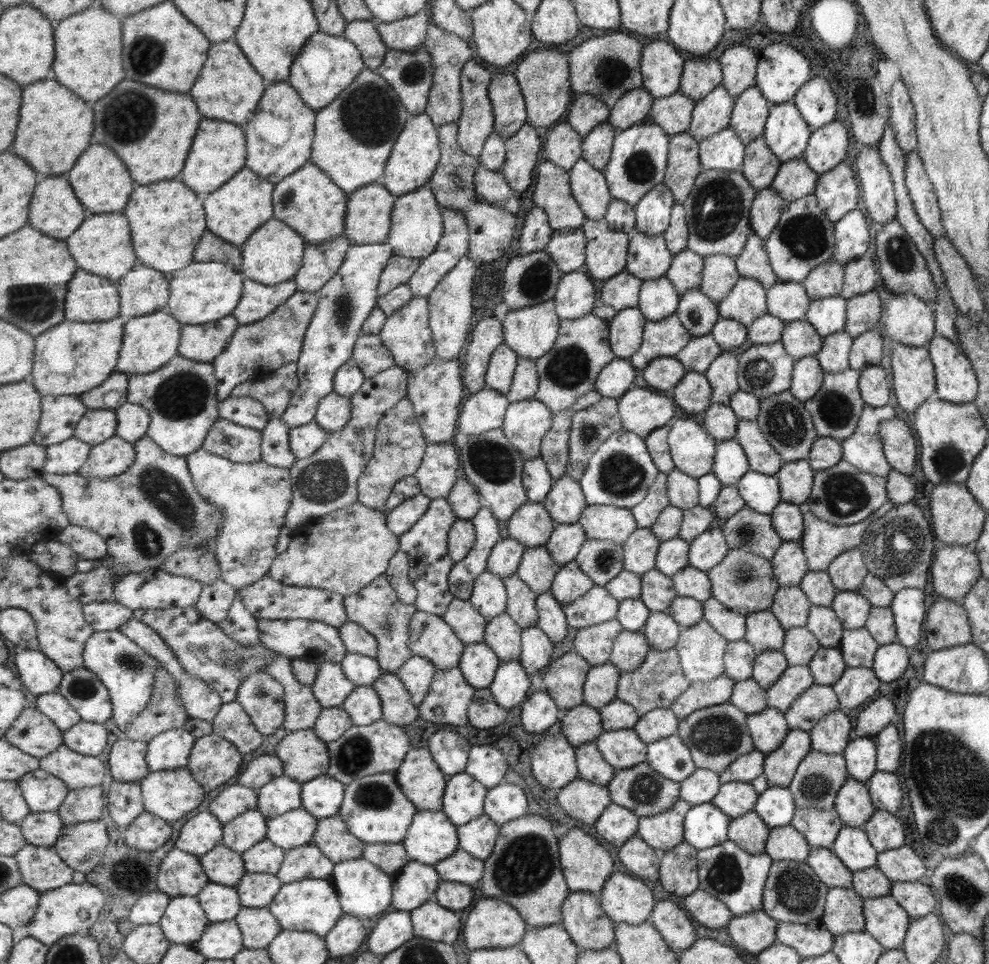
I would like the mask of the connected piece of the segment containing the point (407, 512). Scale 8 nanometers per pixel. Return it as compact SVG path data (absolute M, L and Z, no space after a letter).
M425 494L409 498L403 505L387 512L388 526L395 535L401 536L414 529L415 524L430 510L432 499Z

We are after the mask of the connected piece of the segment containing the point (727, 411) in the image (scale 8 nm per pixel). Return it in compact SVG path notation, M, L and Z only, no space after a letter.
M719 402L710 403L709 408L705 409L701 415L703 426L717 441L733 439L738 418L728 405Z

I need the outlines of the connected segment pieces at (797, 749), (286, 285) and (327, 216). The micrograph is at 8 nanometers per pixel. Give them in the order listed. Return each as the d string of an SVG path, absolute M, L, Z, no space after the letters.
M789 729L780 746L765 755L763 776L766 785L786 788L801 759L810 751L808 731Z
M246 279L243 291L245 294L232 315L238 318L241 325L247 325L269 317L279 305L299 292L299 286L294 279L274 286Z
M307 162L297 173L277 183L274 217L294 227L311 245L330 241L346 232L348 197L347 192L327 176L325 170Z

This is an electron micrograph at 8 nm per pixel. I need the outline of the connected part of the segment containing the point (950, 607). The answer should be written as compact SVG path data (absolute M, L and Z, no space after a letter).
M939 597L924 615L922 636L925 637L926 646L930 651L970 642L971 628L960 601Z

